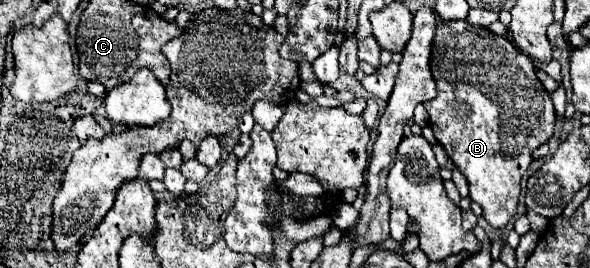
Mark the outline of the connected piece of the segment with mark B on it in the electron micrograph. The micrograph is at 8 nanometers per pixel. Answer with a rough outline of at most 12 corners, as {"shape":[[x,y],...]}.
{"shape":[[440,20],[430,128],[482,216],[516,216],[556,112],[532,60]]}

